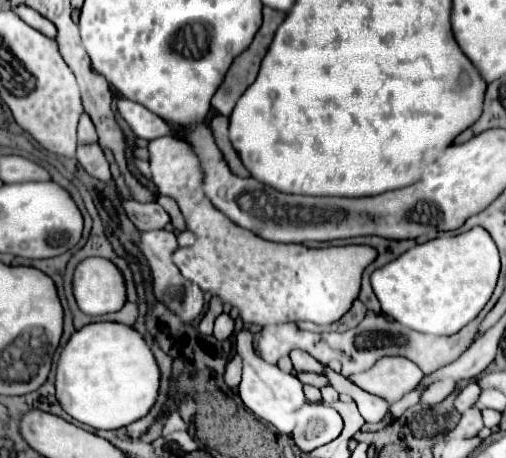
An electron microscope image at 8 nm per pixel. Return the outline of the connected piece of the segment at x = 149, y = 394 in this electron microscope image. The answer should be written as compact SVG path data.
M91 323L75 331L63 347L57 373L55 397L63 411L93 429L125 427L151 409L159 389L159 369L143 337L125 323Z

